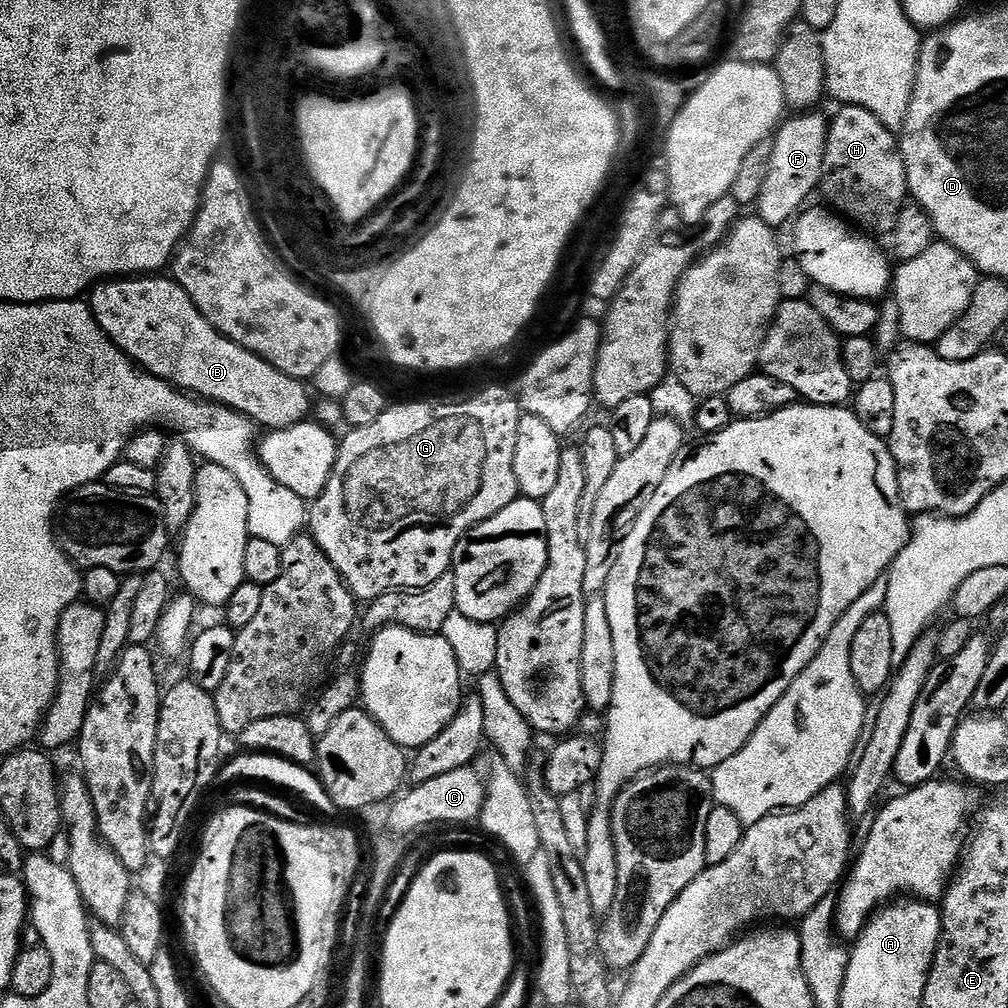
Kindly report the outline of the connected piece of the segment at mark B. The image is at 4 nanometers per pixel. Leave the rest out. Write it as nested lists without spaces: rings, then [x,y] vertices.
[[[145,274],[135,278],[109,278],[103,282],[97,283],[91,289],[90,307],[94,318],[98,322],[98,326],[104,333],[108,335],[108,339],[121,348],[122,351],[132,360],[132,363],[139,366],[143,371],[156,376],[159,380],[164,380],[168,384],[172,384],[181,392],[187,392],[199,399],[209,401],[214,404],[225,404],[227,408],[233,408],[235,412],[241,412],[243,416],[247,416],[249,420],[255,422],[261,429],[275,430],[278,428],[289,428],[295,424],[305,423],[309,419],[308,416],[308,392],[305,381],[295,380],[286,374],[282,374],[282,370],[278,370],[274,366],[267,364],[262,358],[258,358],[258,354],[254,354],[250,350],[246,350],[242,346],[238,346],[230,338],[226,338],[214,326],[210,326],[210,322],[206,322],[206,318],[194,306],[194,302],[186,294],[186,290],[182,290],[182,286],[178,286],[175,280],[164,274]]]

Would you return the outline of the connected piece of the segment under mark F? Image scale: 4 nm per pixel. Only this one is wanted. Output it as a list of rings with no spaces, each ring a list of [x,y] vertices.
[[[808,110],[803,114],[789,115],[774,133],[766,182],[754,205],[755,215],[774,229],[783,229],[783,224],[788,219],[789,223],[809,203],[807,200],[811,198],[812,191],[815,193],[819,189],[829,121],[823,120],[818,113]]]

